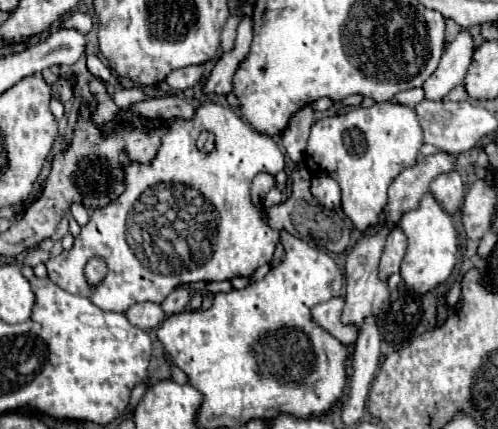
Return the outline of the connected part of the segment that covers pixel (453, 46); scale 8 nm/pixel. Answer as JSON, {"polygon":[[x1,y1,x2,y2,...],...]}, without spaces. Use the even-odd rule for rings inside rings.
{"polygon":[[463,30,443,52,441,62,437,66,437,70,433,72,433,76,429,76,429,80,425,80,423,84,423,92,425,92,425,100,433,100,439,102,443,100,455,86,463,84,465,72,469,68,469,60,473,56,473,36]]}

